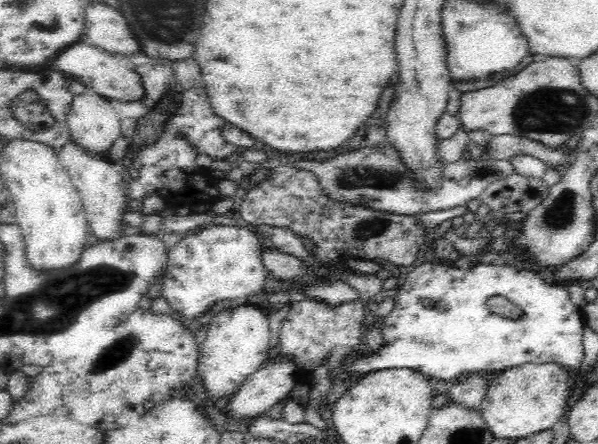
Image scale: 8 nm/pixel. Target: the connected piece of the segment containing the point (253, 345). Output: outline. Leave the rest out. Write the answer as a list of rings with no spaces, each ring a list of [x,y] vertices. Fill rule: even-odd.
[[[238,305],[223,309],[209,323],[206,338],[198,360],[198,376],[204,380],[208,394],[214,398],[232,396],[241,384],[269,360],[268,352],[273,346],[270,340],[268,313],[256,305]]]

